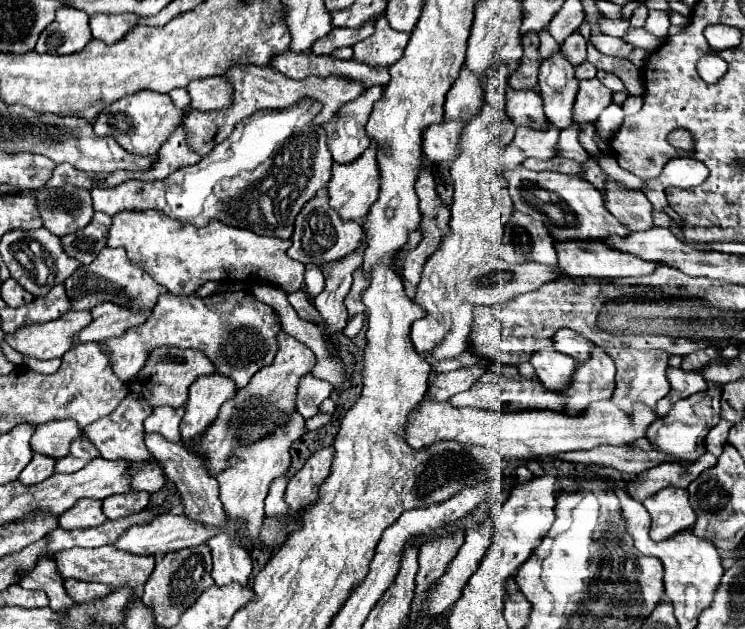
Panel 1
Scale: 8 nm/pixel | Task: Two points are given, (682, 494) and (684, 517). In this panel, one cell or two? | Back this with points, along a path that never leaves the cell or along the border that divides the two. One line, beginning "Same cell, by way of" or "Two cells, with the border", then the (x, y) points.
Same cell, by way of (681, 506)

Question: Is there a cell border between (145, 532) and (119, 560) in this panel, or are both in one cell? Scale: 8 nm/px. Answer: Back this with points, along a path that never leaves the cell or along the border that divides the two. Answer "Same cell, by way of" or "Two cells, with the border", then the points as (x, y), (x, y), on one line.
Two cells, with the border (112, 544), (116, 549), (121, 549), (122, 551), (127, 551), (128, 553), (156, 557)

